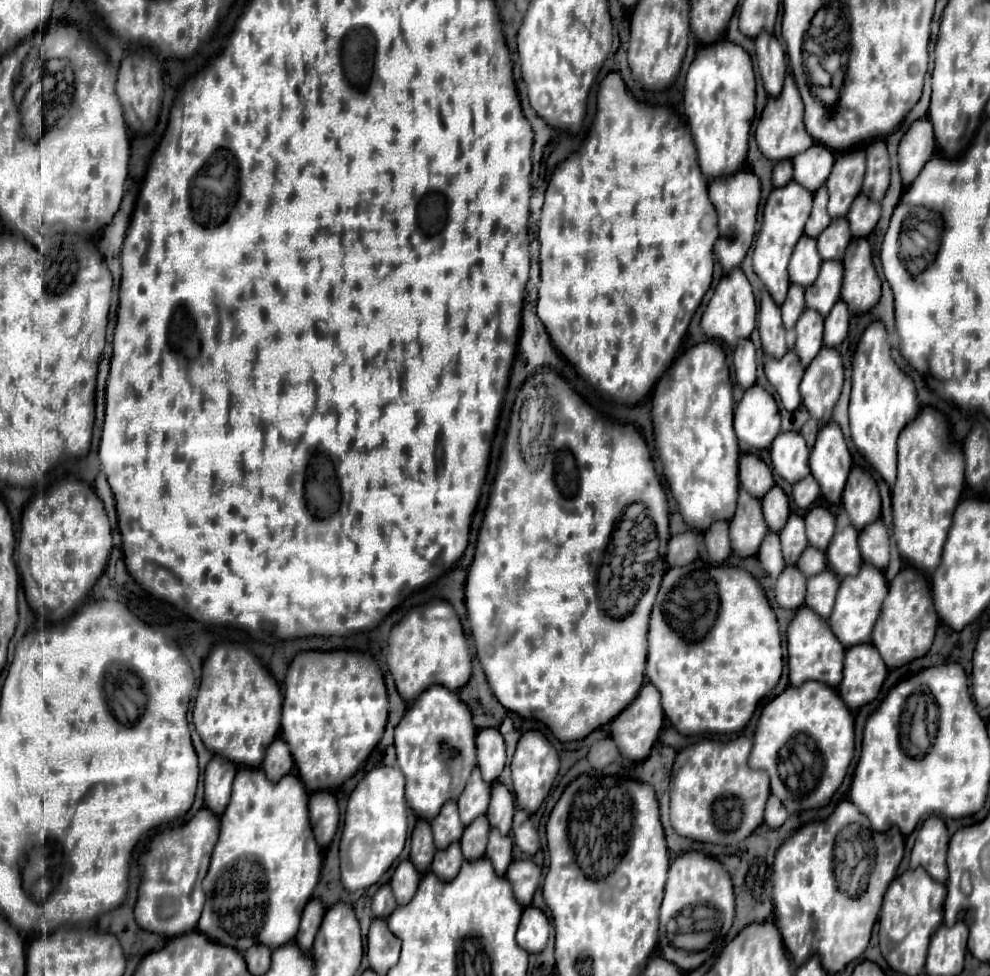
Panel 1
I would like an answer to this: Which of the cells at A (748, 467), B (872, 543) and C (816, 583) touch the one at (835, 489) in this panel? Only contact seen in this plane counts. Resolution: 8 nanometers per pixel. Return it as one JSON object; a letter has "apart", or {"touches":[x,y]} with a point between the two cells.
{"A":"apart","B":"apart","C":"apart"}

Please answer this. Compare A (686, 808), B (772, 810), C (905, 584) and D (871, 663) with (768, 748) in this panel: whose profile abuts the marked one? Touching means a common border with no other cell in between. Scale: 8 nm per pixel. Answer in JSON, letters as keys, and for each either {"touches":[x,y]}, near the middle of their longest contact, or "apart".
{"A":{"touches":[758,768]},"B":{"touches":[781,801]},"C":"apart","D":{"touches":[843,701]}}

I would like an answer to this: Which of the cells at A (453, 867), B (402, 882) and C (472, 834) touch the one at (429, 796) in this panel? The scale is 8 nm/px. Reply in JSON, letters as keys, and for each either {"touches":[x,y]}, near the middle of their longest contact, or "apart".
{"A":"apart","B":"apart","C":"apart"}

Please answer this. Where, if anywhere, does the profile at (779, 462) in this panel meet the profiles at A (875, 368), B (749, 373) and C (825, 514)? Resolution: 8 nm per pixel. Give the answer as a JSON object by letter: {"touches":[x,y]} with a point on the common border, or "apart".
{"A":"apart","B":"apart","C":"apart"}

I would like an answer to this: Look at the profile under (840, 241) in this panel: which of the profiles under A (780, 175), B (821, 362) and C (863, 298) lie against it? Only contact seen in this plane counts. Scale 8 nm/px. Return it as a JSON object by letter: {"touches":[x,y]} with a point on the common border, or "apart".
{"A":"apart","B":"apart","C":{"touches":[845,249]}}

